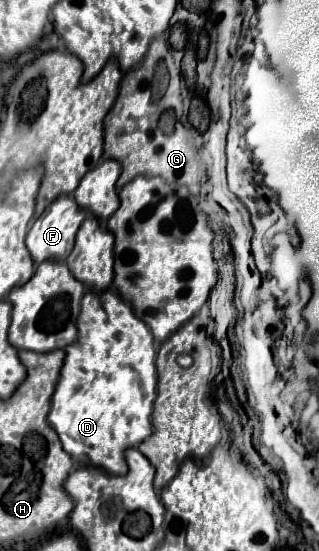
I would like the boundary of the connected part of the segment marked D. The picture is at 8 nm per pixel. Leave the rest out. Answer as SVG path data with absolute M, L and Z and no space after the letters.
M109 288L109 290L89 290L85 296L83 296L83 302L81 302L81 314L77 318L77 330L79 330L79 336L77 336L77 342L69 344L65 348L67 356L65 356L65 364L61 368L61 376L59 376L59 382L57 382L57 388L55 388L55 394L53 394L53 400L51 400L51 412L49 412L49 424L53 426L53 430L59 434L61 438L61 444L63 444L63 450L69 452L79 464L83 466L99 466L103 468L105 472L109 474L125 474L127 472L127 464L125 464L125 450L131 448L131 446L137 446L141 444L149 434L151 434L151 410L153 410L153 402L157 398L155 390L157 390L157 368L155 368L155 354L157 354L157 348L155 348L155 340L153 340L153 334L151 330L147 330L145 322L141 322L141 318L137 318L137 314L133 314L133 306L129 306L129 302L125 302L121 298L121 294L117 294L115 288Z

